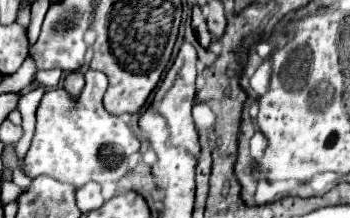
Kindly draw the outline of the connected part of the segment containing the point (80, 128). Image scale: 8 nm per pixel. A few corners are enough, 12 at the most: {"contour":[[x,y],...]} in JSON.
{"contour":[[107,75],[45,91],[29,177],[119,181],[135,133],[103,109]]}

